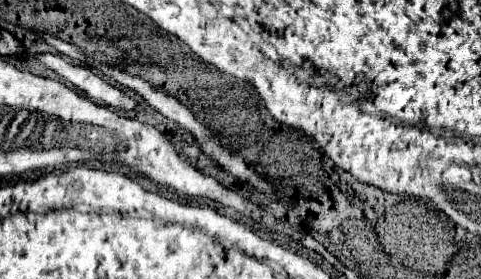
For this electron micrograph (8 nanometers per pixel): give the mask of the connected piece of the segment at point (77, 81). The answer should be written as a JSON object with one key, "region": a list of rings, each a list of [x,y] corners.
{"region":[[[43,53],[43,55],[39,55],[39,61],[47,69],[63,75],[69,83],[73,83],[77,89],[81,89],[95,103],[107,103],[109,107],[119,107],[119,109],[135,107],[135,99],[127,97],[123,91],[119,91],[117,87],[113,87],[103,77],[99,77],[97,73],[93,73],[91,69],[87,69],[83,65],[69,63],[67,59],[63,59],[61,55],[55,55],[55,53]]]}

